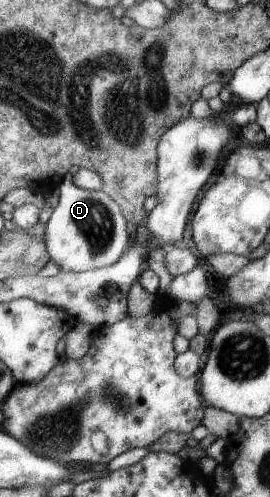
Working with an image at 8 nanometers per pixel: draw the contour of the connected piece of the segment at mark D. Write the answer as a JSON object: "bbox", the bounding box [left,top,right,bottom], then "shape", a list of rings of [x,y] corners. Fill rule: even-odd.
{"bbox":[47,177,130,272],"shape":[[[72,177],[59,185],[58,205],[53,209],[47,225],[47,249],[51,260],[65,272],[87,272],[108,268],[123,257],[130,247],[130,235],[119,202],[102,190],[83,190]]]}

